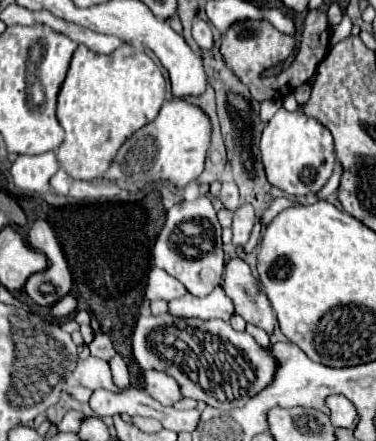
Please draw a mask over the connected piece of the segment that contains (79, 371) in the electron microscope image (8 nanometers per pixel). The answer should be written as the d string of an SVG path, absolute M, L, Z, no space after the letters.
M90 356L82 362L78 362L72 374L86 388L116 388L116 392L126 392L128 390L128 388L114 386L110 366L108 366L106 360L100 360L100 358Z

